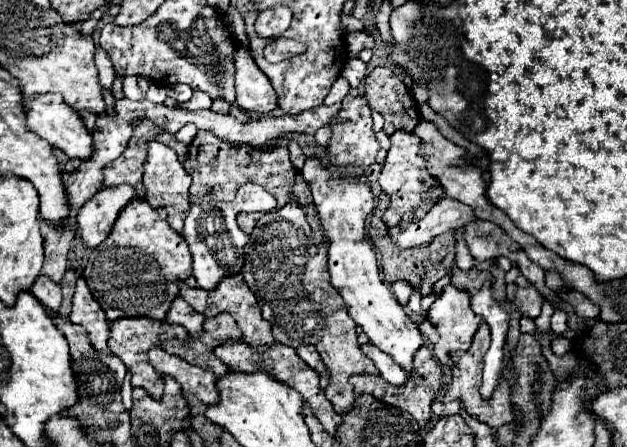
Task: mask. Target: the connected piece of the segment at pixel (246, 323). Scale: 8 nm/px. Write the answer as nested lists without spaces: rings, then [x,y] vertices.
[[[237,273],[237,275],[227,275],[225,279],[221,279],[221,283],[213,289],[213,291],[205,291],[201,287],[187,287],[183,281],[179,283],[179,295],[197,311],[197,313],[205,313],[207,317],[213,317],[221,311],[227,311],[235,317],[241,333],[243,333],[243,341],[257,347],[259,351],[267,351],[275,339],[271,335],[271,323],[269,321],[263,321],[261,317],[261,309],[259,309],[259,303],[255,299],[255,295],[249,291],[249,287],[245,285],[243,277]]]

